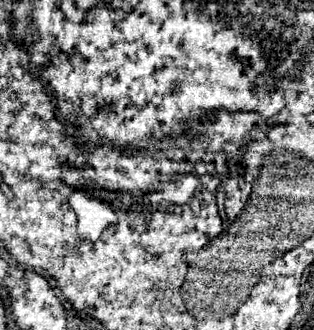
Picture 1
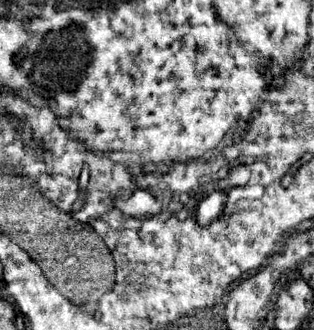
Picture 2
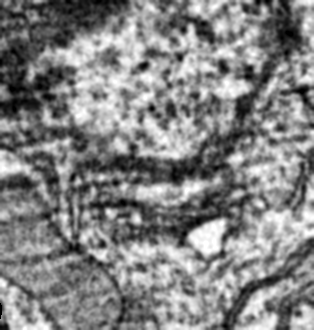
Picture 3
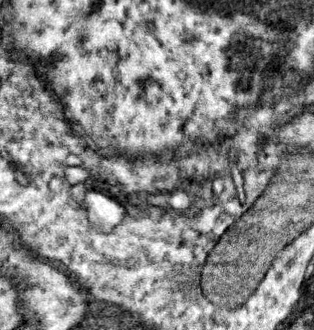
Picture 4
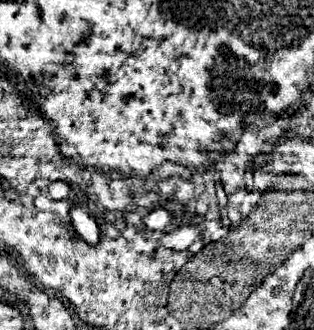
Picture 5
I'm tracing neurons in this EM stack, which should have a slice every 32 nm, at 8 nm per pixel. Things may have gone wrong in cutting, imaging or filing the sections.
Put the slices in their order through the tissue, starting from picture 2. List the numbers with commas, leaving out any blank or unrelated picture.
2, 5, 4, 3, 1

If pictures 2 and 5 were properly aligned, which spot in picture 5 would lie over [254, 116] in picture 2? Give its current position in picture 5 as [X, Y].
[52, 139]

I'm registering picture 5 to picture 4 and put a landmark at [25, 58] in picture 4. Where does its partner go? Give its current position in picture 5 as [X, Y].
[16, 75]

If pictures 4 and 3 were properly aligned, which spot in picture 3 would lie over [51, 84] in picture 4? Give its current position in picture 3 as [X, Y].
[252, 95]

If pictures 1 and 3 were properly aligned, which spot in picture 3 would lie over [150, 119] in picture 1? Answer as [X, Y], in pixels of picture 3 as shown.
[148, 131]

